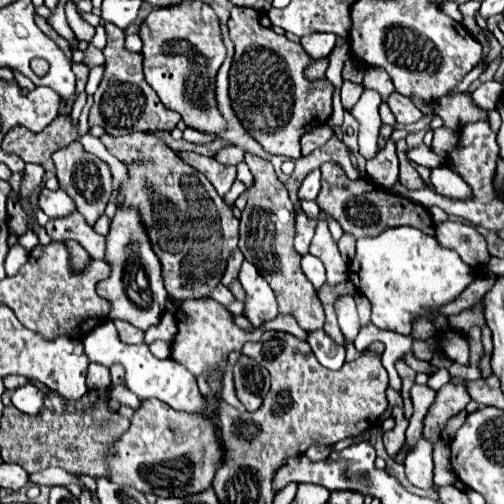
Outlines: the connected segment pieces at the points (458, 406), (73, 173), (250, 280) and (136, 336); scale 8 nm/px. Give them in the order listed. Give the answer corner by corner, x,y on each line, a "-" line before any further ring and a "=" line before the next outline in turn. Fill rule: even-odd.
447,383
437,391
435,403
431,405
431,409
425,415
423,421
423,439
435,443
437,439
441,439
441,431
445,429
447,421
457,415
461,409
465,409
465,405
471,401
471,397
467,395
467,389
463,385
453,385
=
79,141
59,149
53,153
53,161
57,167
57,179
61,189
75,201
77,211
87,219
87,223
95,223
99,215
105,211
109,193
111,193
111,171
105,161
95,157
93,153
87,153
=
243,261
243,267
239,271
239,281
243,289
247,291
245,299
245,315
251,319
251,323
257,327
269,319
275,319
279,315
275,295
269,287
269,283
259,275
253,263
=
117,321
117,331
119,331
119,337
123,339
123,343
143,343
143,337
145,337
145,331
141,331
139,327
133,327
131,323
127,321

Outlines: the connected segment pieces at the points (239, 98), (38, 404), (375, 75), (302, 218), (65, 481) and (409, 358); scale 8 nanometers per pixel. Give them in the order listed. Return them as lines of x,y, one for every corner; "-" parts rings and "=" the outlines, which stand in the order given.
233,7
227,21
229,37
235,45
233,63
229,69
229,99
243,129
267,151
291,159
301,157
301,137
315,127
321,127
331,117
333,85
325,81
307,81
303,69
311,57
301,45
291,43
285,35
277,35
263,13
=
23,385
11,393
11,403
23,413
37,415
43,409
43,397
45,393
35,385
=
367,69
365,79
363,79
363,87
365,89
375,89
381,95
381,101
387,101
389,95
395,91
391,87
391,79
383,69
=
301,207
295,209
295,251
299,255
305,255
309,251
309,243
315,235
317,223
317,217
309,217
=
45,469
45,471
39,471
39,473
33,473
31,475
31,483
37,483
37,485
81,485
79,479
67,471
61,471
61,469
=
411,353
405,355
403,359
405,359
405,361
407,361
407,363
417,371
417,373
427,373
427,375
431,375
431,363
427,363
427,361
419,361
419,359
413,357

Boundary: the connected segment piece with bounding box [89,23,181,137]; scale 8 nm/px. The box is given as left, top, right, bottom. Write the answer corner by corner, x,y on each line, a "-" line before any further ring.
105,23
105,31
107,31
107,45
105,45
103,53
105,53
107,69
105,69
99,89
95,91
95,101
89,111
89,125
91,127
101,125
113,137
127,135
133,131
149,131
149,129
171,131
171,129
175,129
177,123
181,121
181,115
167,109
159,101
157,93
147,85
147,81
143,77
143,55
133,53
125,47
125,33
119,27
115,27
113,23

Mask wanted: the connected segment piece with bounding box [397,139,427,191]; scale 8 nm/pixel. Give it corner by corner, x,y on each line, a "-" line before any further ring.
405,139
397,141
397,157
399,157
399,181
401,185
405,185
407,189
415,191
415,189
425,189
425,181
421,179
421,175
415,171
415,167
409,163
407,159
407,145

